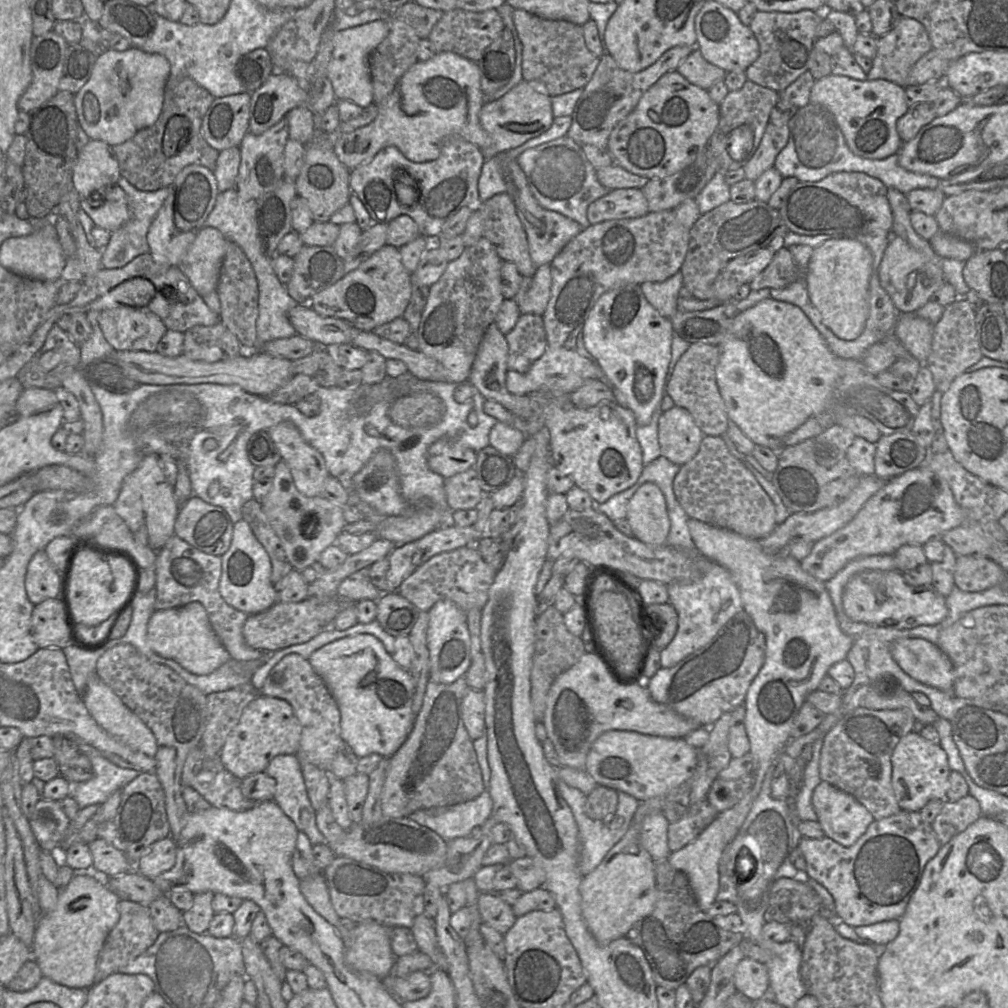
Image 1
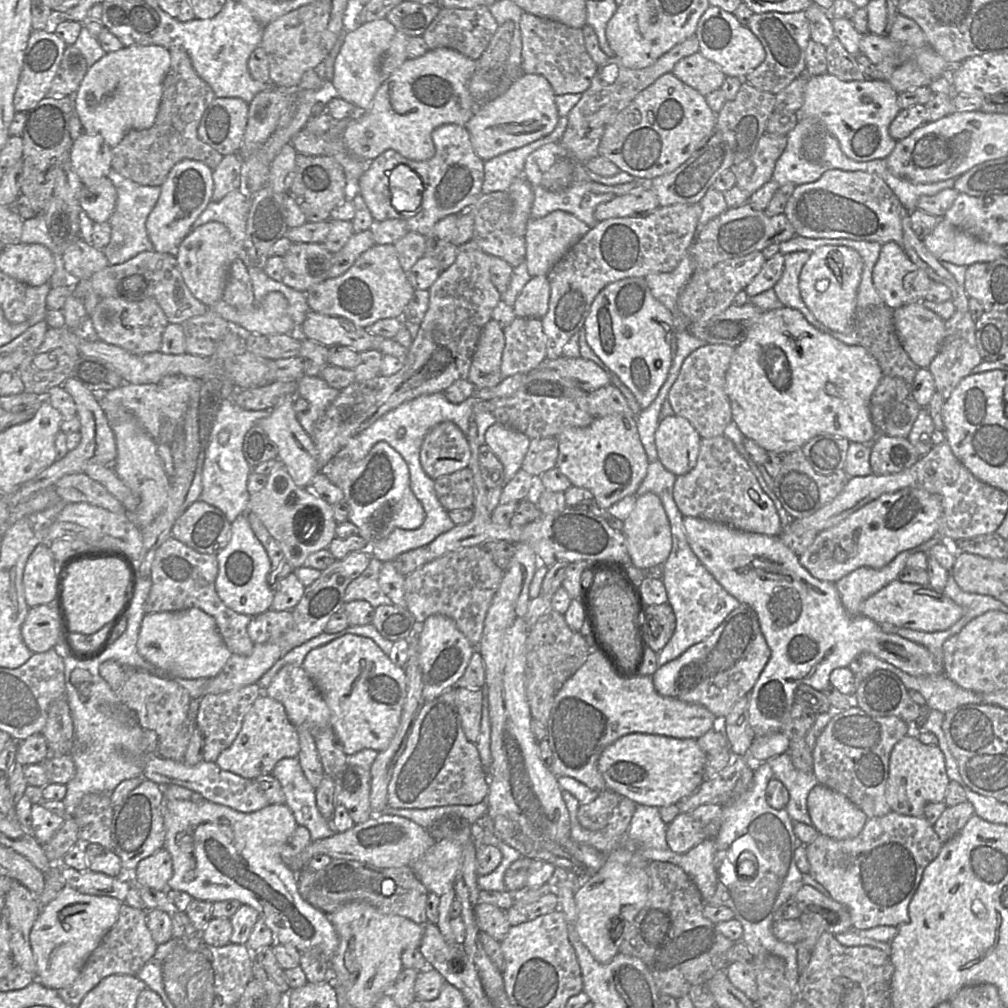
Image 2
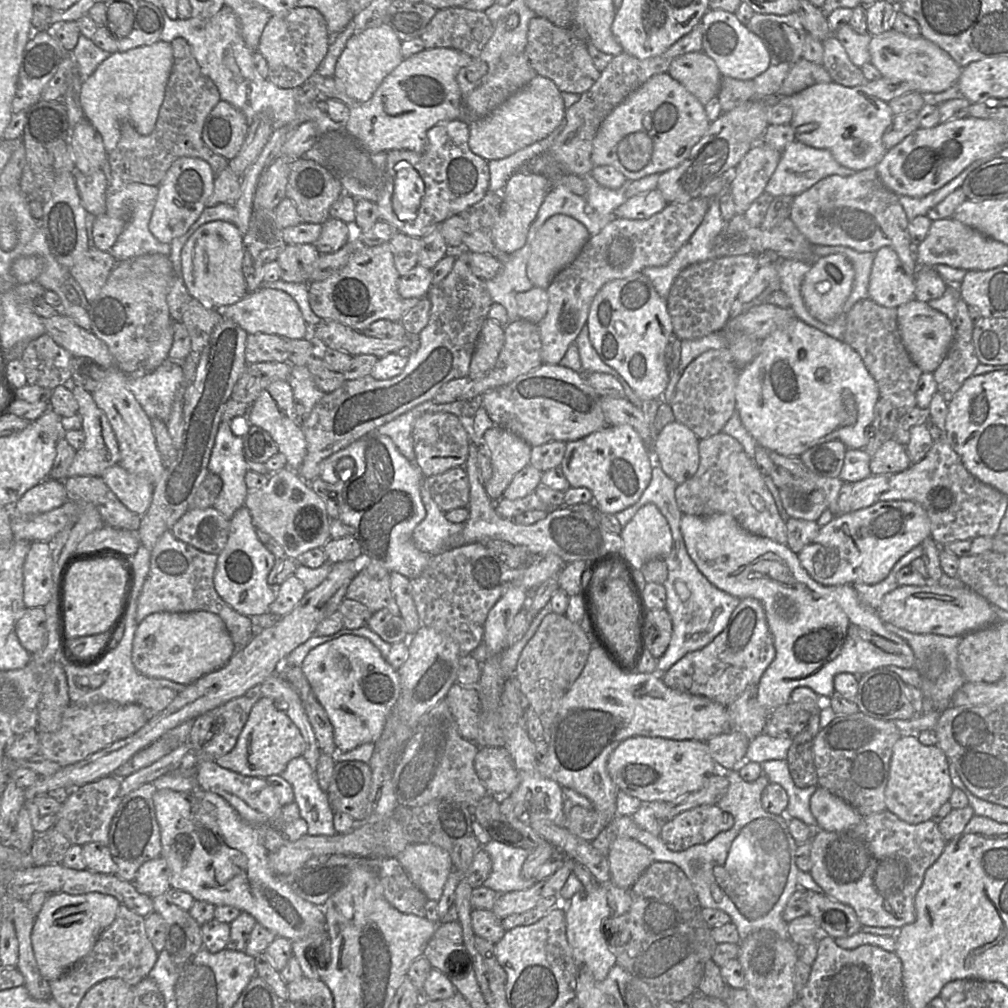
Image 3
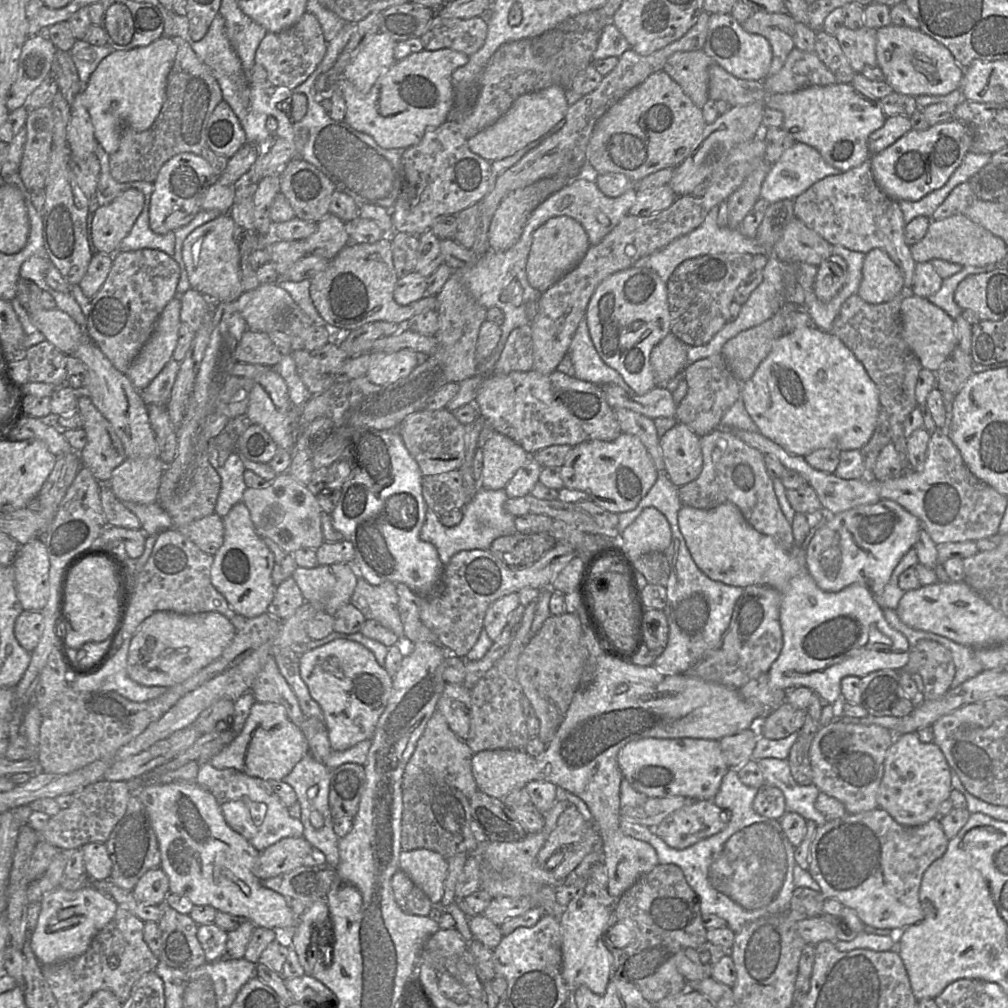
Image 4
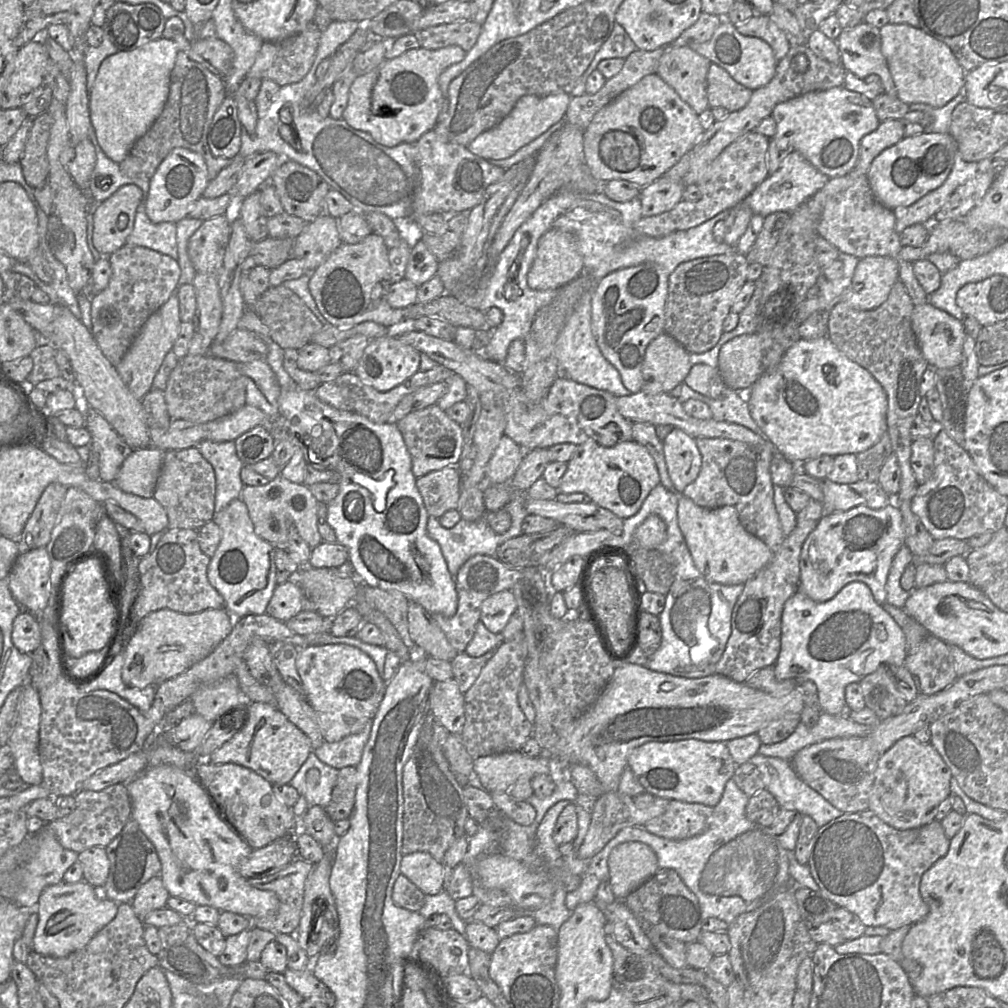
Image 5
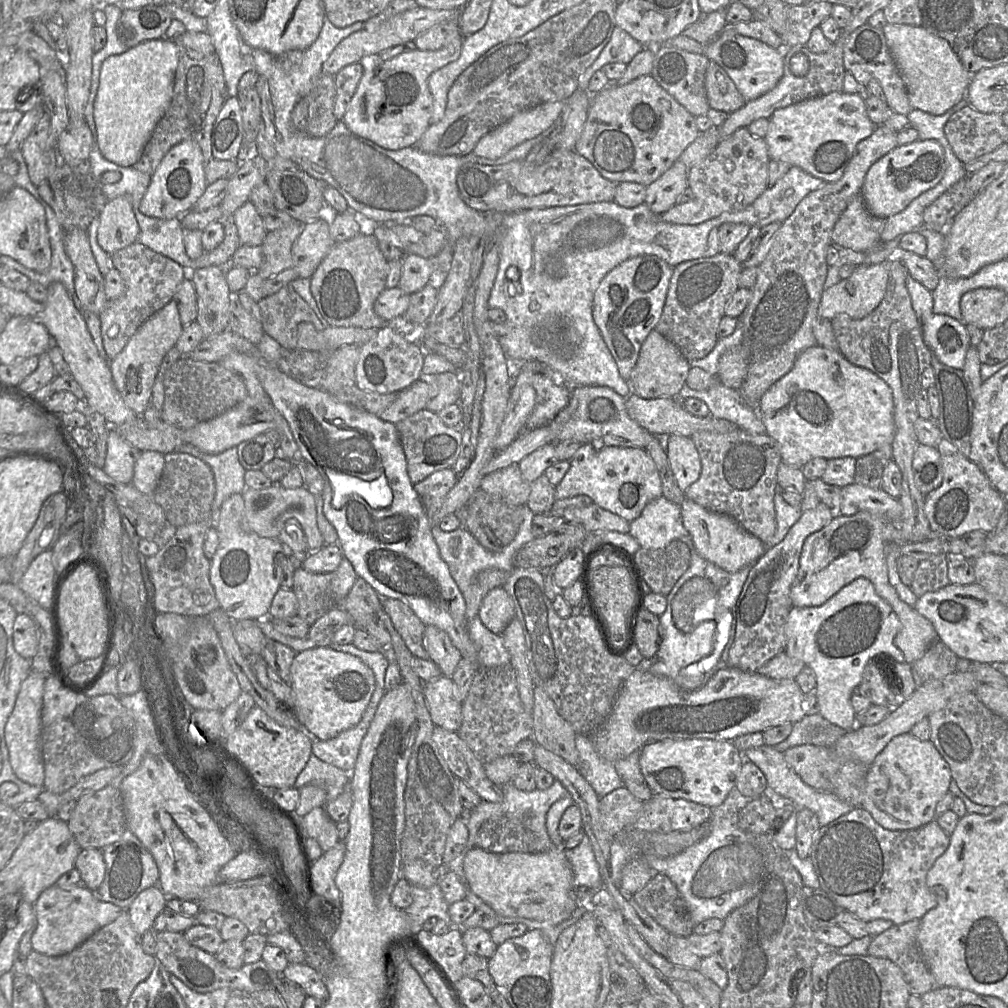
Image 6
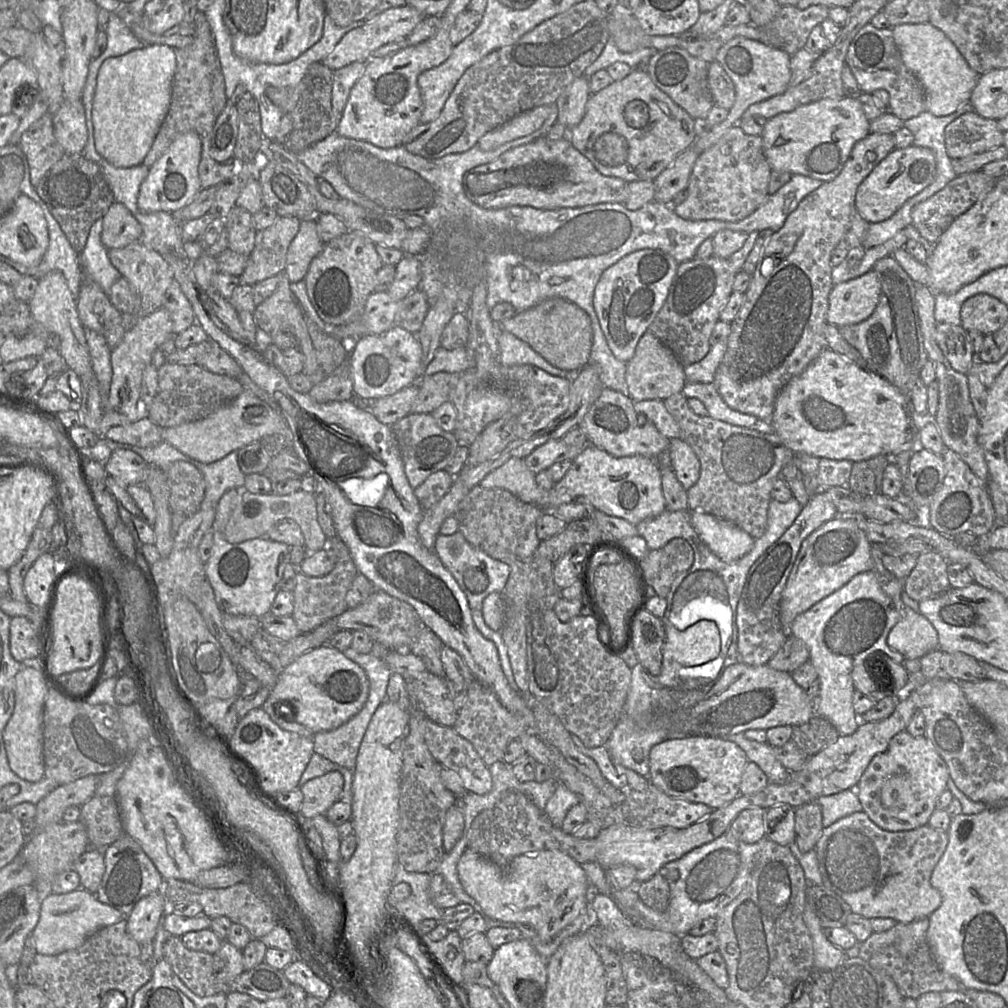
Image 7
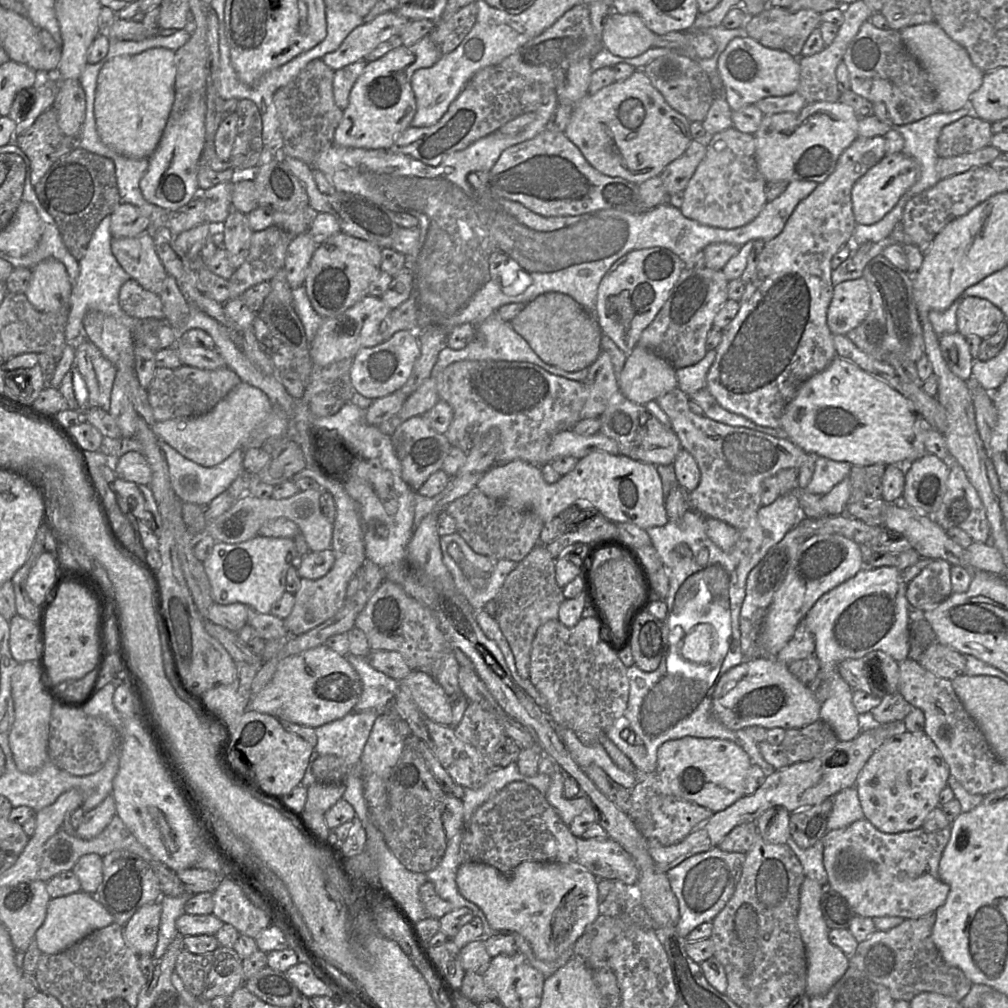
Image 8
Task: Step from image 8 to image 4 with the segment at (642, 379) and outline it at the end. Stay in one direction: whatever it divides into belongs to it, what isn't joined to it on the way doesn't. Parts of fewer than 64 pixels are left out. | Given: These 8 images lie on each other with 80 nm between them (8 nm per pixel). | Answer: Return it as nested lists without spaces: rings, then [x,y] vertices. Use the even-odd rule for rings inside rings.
[[[671,332],[650,353],[650,364],[656,387],[667,384],[687,367],[688,346]]]

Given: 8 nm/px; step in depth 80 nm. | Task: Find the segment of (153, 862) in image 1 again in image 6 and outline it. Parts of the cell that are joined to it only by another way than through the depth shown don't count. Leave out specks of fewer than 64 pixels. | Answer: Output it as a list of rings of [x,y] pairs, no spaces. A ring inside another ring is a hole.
[[[159,885],[143,890],[127,909],[133,929],[141,936],[153,929],[154,921],[166,907],[167,901],[168,897]]]

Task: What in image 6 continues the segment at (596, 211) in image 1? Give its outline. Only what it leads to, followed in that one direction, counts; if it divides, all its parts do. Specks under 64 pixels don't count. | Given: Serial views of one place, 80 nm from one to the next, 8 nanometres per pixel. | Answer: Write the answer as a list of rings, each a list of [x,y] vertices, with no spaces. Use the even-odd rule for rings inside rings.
[[[677,159],[667,171],[646,187],[644,203],[653,213],[662,214],[676,204],[677,198],[688,187],[688,170],[685,164]]]

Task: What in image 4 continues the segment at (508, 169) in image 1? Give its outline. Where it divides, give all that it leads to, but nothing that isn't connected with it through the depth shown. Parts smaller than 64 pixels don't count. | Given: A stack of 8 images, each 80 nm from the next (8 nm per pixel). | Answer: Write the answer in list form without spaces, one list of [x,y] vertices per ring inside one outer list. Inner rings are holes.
[[[567,216],[549,219],[533,235],[526,265],[529,285],[543,294],[581,262],[589,247],[588,236],[576,220]]]

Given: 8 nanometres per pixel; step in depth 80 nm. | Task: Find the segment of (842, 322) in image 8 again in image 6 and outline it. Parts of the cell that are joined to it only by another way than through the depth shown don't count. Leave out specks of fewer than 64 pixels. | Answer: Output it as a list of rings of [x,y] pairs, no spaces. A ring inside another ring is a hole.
[[[888,260],[874,265],[859,265],[852,275],[842,279],[830,288],[824,289],[818,307],[818,316],[833,319],[838,314],[847,314],[854,319],[861,319],[874,311],[885,296],[889,273]]]

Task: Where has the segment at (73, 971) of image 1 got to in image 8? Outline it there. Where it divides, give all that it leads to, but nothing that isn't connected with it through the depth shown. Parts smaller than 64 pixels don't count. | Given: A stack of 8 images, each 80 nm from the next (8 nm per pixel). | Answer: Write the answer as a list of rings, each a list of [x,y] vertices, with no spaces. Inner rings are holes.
[[[79,891],[51,898],[43,924],[36,931],[35,941],[43,954],[57,954],[73,946],[92,932],[114,923],[111,914],[93,895]]]

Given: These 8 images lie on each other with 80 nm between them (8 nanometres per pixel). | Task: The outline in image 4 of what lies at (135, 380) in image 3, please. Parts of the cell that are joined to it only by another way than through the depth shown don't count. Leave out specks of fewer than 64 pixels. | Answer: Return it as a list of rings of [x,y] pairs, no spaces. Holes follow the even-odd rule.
[[[172,358],[153,381],[140,391],[140,395],[146,405],[167,406],[180,370],[180,364],[180,362]]]

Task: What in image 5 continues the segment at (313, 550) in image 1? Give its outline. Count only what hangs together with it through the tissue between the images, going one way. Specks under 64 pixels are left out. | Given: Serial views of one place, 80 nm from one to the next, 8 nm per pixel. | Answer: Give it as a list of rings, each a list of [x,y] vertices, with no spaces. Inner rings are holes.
[[[280,474],[264,486],[245,485],[241,499],[247,505],[255,533],[275,546],[285,546],[290,527],[294,526],[299,536],[313,549],[322,538],[318,530],[318,504],[305,484],[293,483]]]

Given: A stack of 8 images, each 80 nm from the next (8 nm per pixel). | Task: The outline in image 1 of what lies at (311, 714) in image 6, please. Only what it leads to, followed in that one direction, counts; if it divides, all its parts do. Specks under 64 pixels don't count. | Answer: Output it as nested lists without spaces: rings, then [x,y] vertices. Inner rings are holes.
[[[357,634],[329,643],[321,647],[320,649],[316,650],[315,652],[313,652],[309,657],[308,661],[312,666],[312,668],[315,670],[315,672],[324,681],[331,695],[336,701],[340,711],[340,729],[341,729],[342,739],[347,745],[349,745],[349,747],[352,749],[355,755],[358,758],[368,756],[373,753],[380,754],[384,758],[390,758],[391,756],[393,756],[407,740],[408,736],[410,735],[413,729],[415,722],[415,716],[413,715],[412,712],[414,684],[408,670],[405,670],[402,667],[400,667],[391,658],[391,655],[386,652],[383,644],[377,638],[369,634]]]

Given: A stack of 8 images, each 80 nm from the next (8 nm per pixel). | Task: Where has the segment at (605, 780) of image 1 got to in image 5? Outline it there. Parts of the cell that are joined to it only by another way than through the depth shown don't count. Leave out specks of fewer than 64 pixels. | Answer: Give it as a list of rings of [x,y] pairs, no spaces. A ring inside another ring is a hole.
[[[685,739],[645,743],[630,752],[627,766],[644,789],[655,797],[714,807],[720,801],[725,785],[733,778],[738,765],[726,742]]]

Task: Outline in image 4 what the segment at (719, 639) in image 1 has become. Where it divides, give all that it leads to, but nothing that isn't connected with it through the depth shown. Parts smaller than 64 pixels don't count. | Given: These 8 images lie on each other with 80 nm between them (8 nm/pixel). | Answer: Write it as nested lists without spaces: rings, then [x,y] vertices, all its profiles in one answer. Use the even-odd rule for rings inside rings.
[[[770,586],[743,588],[720,647],[695,663],[685,674],[739,690],[750,680],[767,673],[783,644],[779,622],[781,598],[782,594]]]

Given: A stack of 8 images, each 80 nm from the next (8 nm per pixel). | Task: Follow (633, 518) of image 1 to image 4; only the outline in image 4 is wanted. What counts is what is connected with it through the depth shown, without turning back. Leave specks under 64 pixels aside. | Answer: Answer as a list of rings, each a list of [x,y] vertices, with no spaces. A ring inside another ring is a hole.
[[[647,507],[624,530],[620,544],[635,561],[647,553],[663,553],[670,545],[671,538],[672,532],[666,517],[656,508]]]

